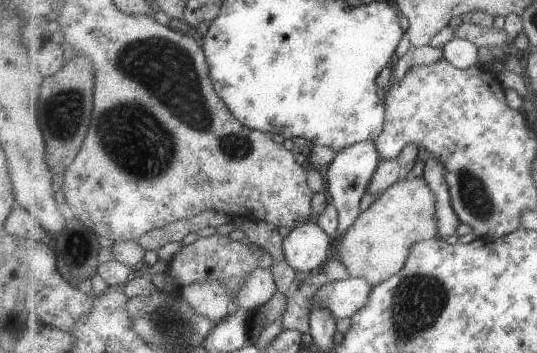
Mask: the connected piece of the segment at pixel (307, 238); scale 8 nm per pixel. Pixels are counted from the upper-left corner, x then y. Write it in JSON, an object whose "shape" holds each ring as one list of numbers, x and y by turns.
{"shape":[[318,223,301,224,284,237,284,259,297,275,315,271,332,256,335,239,328,237,328,233]]}

